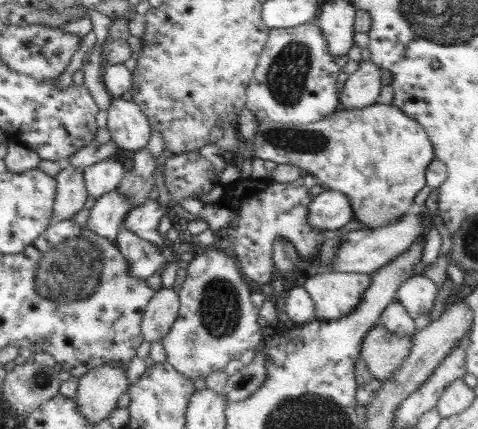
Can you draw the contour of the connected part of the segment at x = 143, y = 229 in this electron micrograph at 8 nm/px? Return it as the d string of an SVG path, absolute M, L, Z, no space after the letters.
M149 199L145 204L132 208L126 216L125 228L139 238L156 244L160 249L169 250L171 243L159 234L159 222L166 215L165 206L158 201Z

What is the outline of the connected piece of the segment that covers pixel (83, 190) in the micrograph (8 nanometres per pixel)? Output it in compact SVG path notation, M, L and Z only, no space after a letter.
M74 166L61 167L55 176L58 193L55 199L53 219L69 220L85 208L89 200L84 171Z

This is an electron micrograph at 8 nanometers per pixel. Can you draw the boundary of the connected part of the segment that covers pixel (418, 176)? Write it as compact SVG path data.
M376 103L360 109L339 107L331 116L307 125L258 121L253 138L248 141L247 152L251 158L296 166L302 174L311 174L324 190L343 193L350 202L353 219L359 221L358 228L367 230L387 226L409 212L413 197L425 186L424 172L434 159L431 143L420 124L398 108Z

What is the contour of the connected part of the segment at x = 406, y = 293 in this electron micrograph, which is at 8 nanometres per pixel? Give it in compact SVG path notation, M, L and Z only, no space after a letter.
M416 272L398 286L394 300L398 300L407 314L414 319L431 309L435 296L437 287L429 278Z

